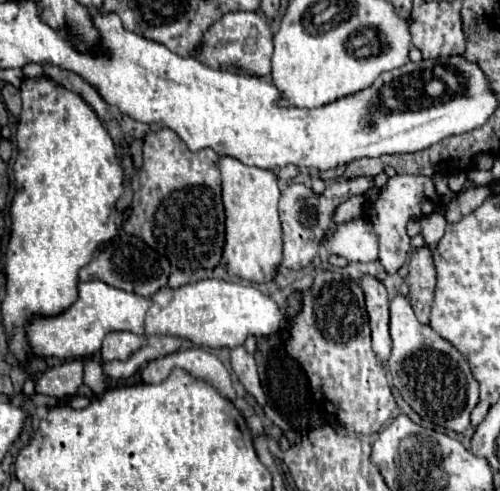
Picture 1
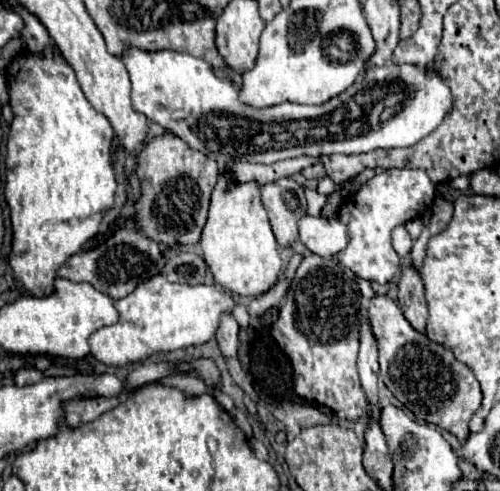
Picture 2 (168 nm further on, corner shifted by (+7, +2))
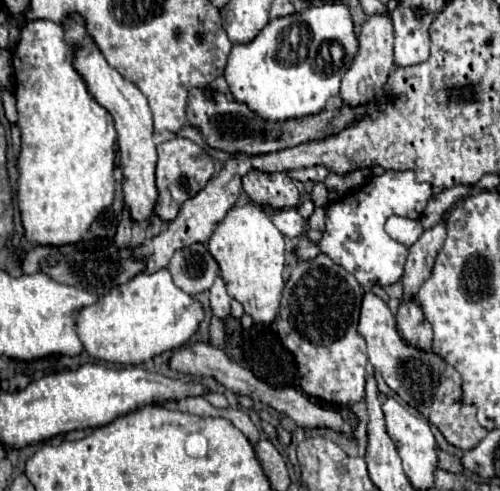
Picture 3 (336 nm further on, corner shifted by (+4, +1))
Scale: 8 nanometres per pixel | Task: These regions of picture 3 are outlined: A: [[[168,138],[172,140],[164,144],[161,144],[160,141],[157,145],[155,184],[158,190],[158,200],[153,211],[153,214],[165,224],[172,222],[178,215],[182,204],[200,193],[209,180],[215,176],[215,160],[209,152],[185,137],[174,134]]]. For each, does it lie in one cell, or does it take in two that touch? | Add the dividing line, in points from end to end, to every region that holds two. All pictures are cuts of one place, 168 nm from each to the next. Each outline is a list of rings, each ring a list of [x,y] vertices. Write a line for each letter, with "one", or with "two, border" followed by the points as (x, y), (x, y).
A: one

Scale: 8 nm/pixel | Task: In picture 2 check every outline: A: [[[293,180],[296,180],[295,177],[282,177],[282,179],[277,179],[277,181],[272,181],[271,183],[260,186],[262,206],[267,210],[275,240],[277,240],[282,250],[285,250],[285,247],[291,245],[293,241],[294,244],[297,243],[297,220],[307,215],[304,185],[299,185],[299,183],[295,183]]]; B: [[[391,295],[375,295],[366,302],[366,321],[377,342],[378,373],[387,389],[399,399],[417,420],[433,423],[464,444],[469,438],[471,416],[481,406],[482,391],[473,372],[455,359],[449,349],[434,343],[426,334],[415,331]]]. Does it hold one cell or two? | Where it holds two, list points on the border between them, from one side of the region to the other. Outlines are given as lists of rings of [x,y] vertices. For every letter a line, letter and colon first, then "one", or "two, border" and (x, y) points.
A: one
B: one

